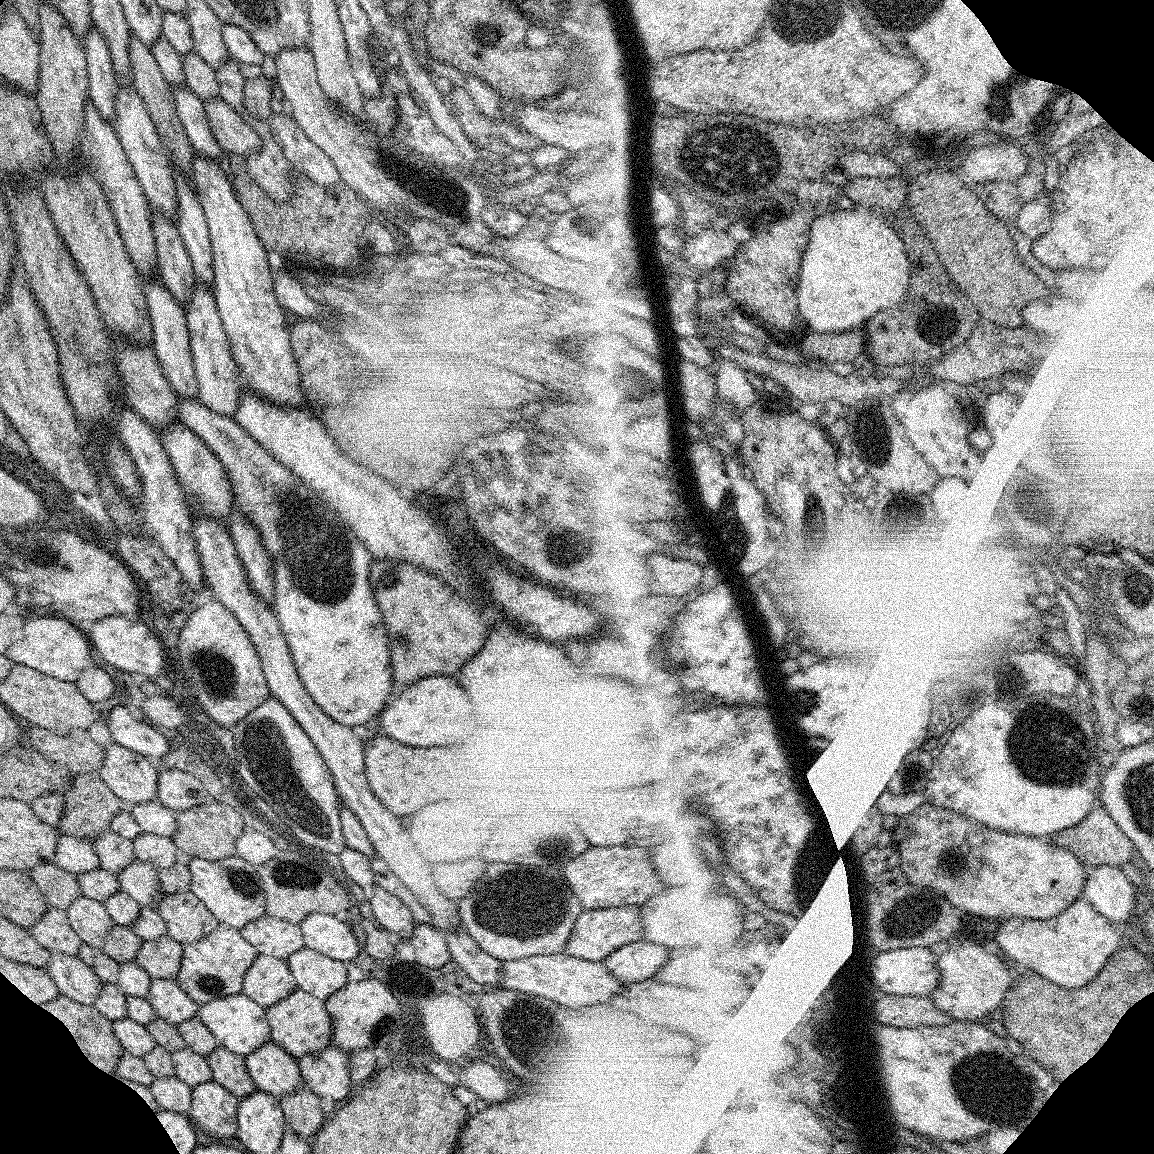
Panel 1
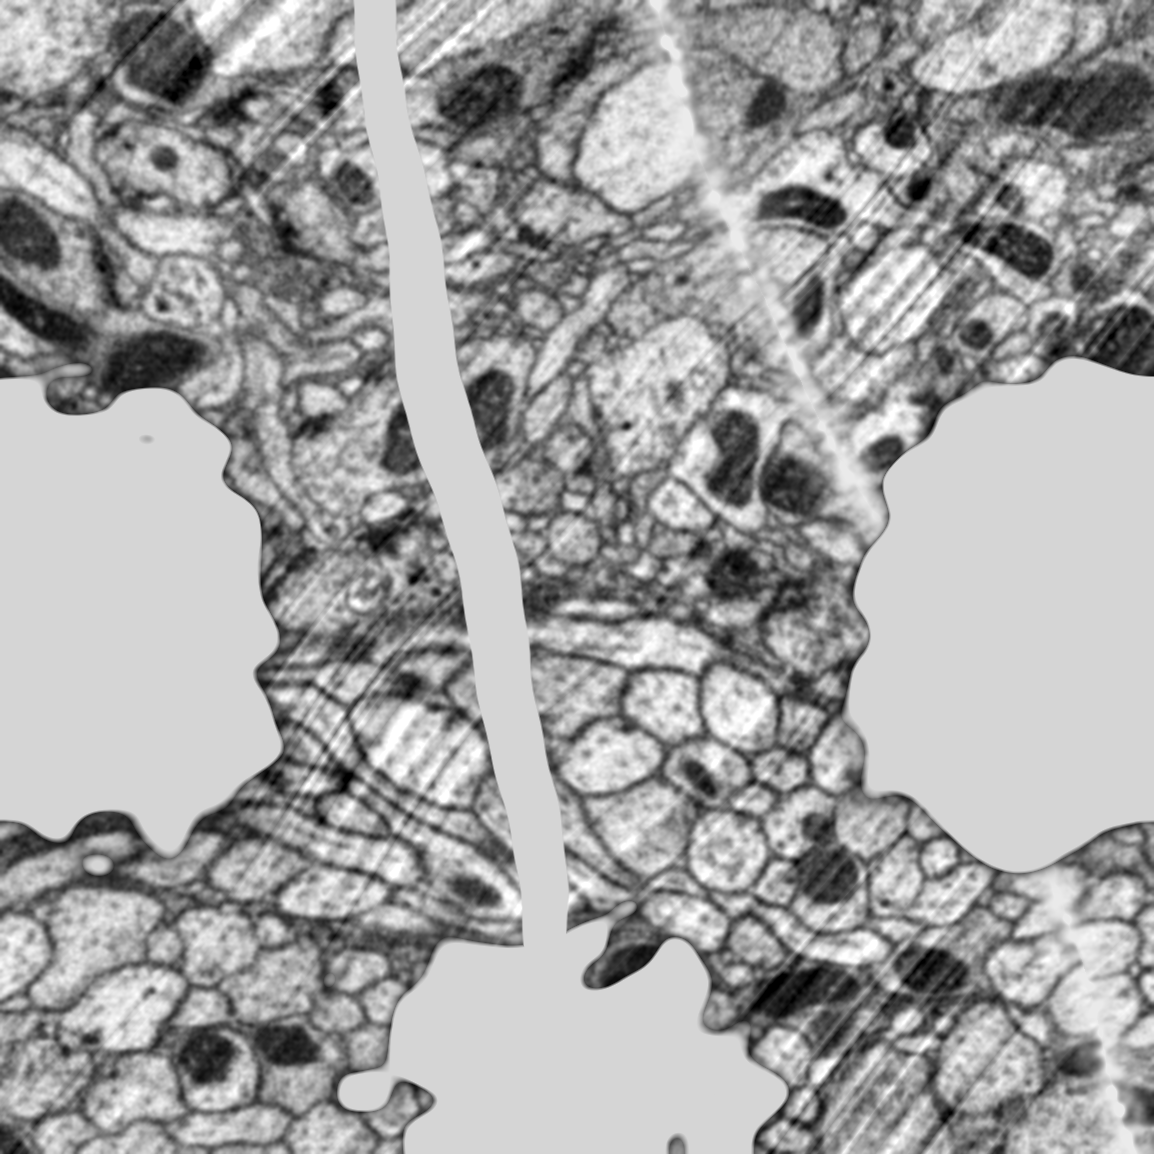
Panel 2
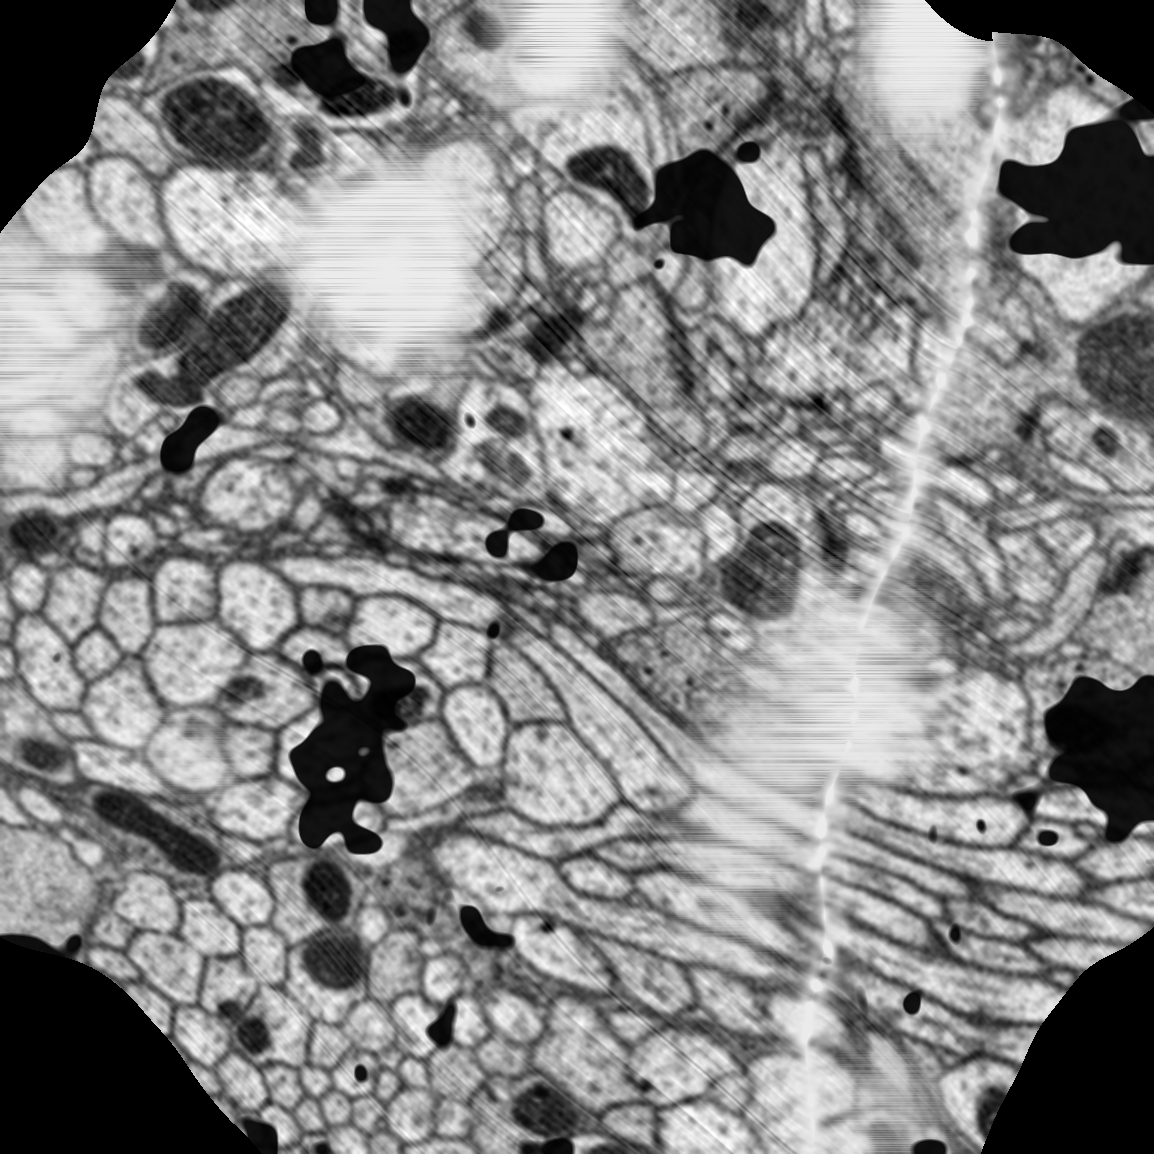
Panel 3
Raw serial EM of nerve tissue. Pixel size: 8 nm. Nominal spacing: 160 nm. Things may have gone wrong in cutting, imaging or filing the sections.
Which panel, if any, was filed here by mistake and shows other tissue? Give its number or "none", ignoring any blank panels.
none

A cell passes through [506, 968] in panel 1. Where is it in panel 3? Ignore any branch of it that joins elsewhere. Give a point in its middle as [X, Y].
[44, 660]

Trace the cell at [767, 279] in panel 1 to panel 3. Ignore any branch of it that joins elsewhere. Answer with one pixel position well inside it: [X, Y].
[833, 234]

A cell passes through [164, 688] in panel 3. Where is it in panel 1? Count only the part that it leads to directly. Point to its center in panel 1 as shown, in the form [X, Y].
[608, 875]

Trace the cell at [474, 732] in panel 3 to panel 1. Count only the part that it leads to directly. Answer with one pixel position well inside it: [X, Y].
[429, 714]

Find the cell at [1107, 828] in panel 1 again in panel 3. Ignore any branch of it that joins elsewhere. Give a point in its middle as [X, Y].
[116, 124]

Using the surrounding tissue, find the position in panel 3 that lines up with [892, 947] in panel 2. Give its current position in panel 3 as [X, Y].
[95, 759]

